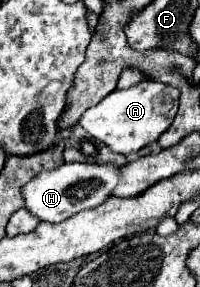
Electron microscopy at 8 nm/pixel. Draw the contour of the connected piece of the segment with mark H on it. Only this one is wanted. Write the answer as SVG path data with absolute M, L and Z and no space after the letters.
M64 163L58 169L42 171L38 177L34 177L30 183L24 185L24 197L26 197L26 209L34 213L38 219L48 223L60 223L68 217L94 209L102 205L108 197L112 197L112 191L122 181L122 167L116 163Z

